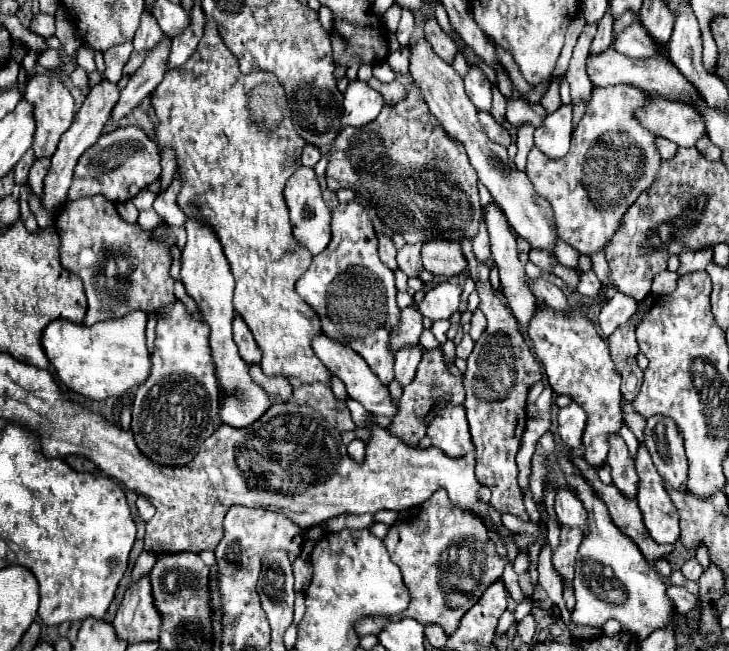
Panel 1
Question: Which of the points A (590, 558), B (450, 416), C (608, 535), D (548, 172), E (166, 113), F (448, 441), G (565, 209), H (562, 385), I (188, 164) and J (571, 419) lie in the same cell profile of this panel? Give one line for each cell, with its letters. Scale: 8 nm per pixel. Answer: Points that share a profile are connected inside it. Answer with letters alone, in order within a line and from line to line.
A C
B F
D G
E I
H
J

